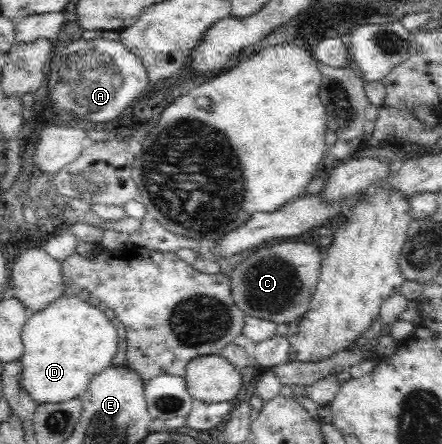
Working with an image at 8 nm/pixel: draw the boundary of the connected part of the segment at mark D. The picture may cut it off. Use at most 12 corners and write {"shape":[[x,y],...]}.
{"shape":[[64,295],[23,327],[23,388],[83,395],[113,365],[120,325]]}

